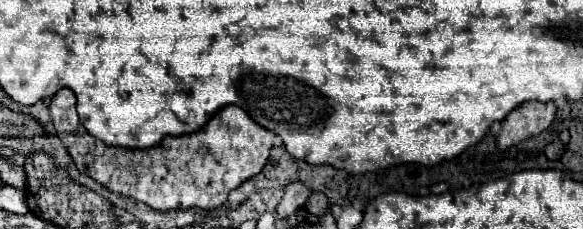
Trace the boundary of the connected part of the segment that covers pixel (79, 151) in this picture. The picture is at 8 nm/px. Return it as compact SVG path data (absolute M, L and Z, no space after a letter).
M60 89L52 97L50 113L56 133L80 173L86 173L116 193L146 203L154 211L220 207L232 189L262 171L274 143L274 133L254 123L246 111L236 105L220 109L202 129L178 137L168 135L148 149L108 147L80 129L76 95L70 89Z

